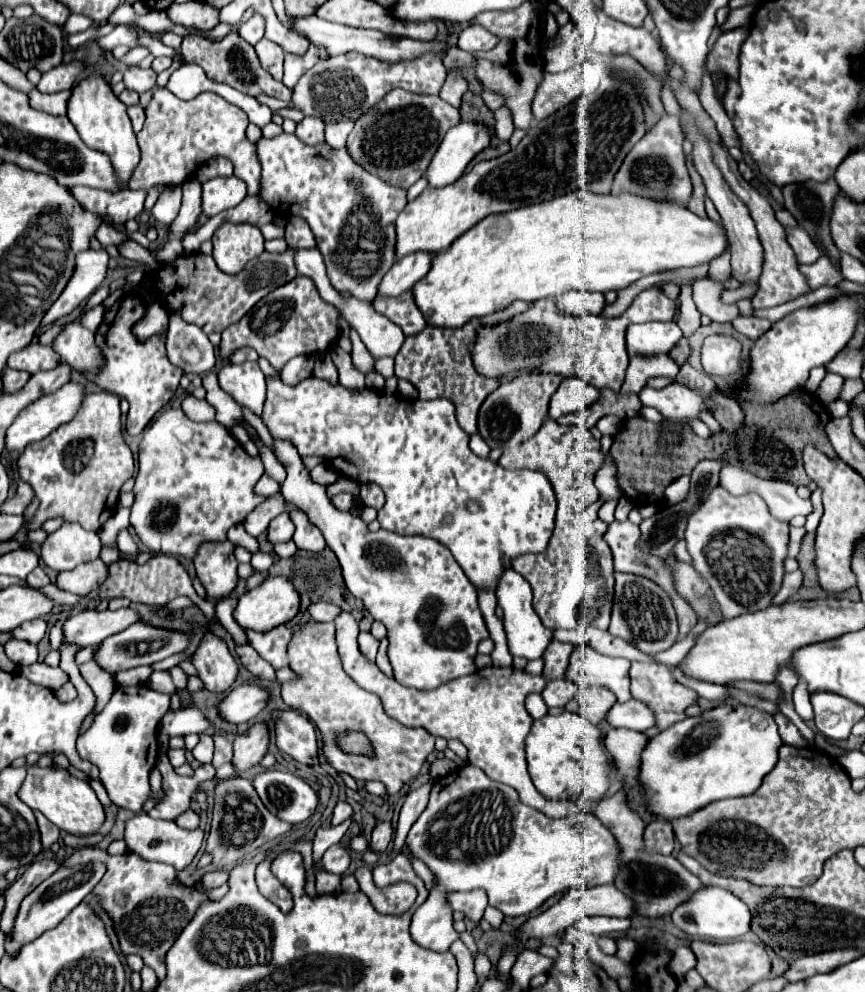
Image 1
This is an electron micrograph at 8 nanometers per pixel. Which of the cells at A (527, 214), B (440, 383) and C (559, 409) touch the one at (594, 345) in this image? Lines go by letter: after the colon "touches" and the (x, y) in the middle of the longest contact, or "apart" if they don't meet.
A: touches (543, 298)
B: touches (475, 340)
C: touches (583, 381)

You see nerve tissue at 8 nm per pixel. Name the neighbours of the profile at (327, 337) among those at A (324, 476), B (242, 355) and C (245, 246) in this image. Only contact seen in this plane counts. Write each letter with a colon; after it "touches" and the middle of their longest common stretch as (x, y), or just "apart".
A: apart
B: touches (244, 347)
C: apart

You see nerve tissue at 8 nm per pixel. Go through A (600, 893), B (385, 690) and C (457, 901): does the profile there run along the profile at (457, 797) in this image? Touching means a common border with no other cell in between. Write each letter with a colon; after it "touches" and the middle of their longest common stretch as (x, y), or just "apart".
A: touches (577, 888)
B: touches (518, 795)
C: touches (466, 891)

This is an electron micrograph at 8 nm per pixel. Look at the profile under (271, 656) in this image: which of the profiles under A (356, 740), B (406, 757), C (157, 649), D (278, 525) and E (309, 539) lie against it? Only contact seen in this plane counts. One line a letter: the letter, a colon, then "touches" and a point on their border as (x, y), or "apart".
A: apart
B: touches (287, 646)
C: apart
D: apart
E: apart

